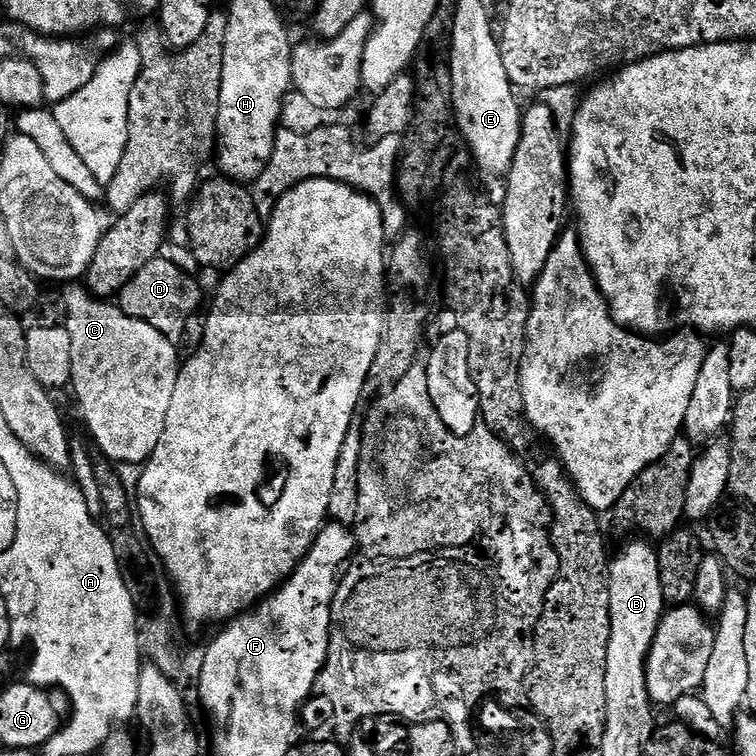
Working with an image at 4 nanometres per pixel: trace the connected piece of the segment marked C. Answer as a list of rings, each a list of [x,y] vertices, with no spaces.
[[[68,286],[63,289],[63,293],[68,311],[66,327],[70,334],[70,388],[71,391],[76,391],[84,424],[88,427],[87,435],[98,452],[100,447],[100,452],[104,455],[101,457],[117,465],[143,465],[154,454],[154,446],[158,446],[162,430],[166,430],[166,414],[170,411],[170,402],[174,398],[174,382],[178,382],[182,367],[177,345],[169,337],[154,330],[154,326],[150,326],[145,320],[130,318],[130,314],[123,312],[115,303],[93,296],[87,287]]]

